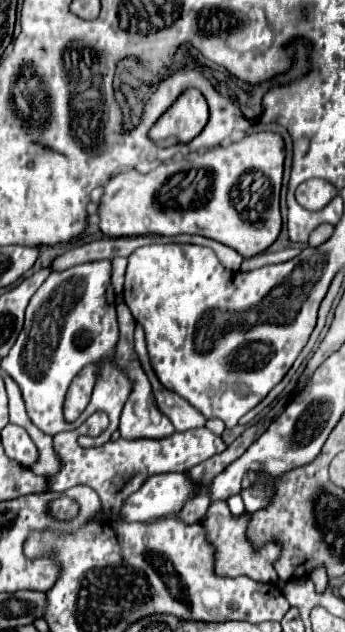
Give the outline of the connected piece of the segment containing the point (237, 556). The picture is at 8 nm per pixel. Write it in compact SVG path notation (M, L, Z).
M214 502L204 520L202 520L206 534L210 538L210 542L216 546L216 572L224 574L224 576L240 576L246 574L258 582L270 582L276 584L278 582L278 574L274 574L274 562L278 560L278 544L276 542L268 542L259 550L254 550L254 546L250 546L250 542L246 542L246 518L236 518L230 514L228 504L226 502Z

